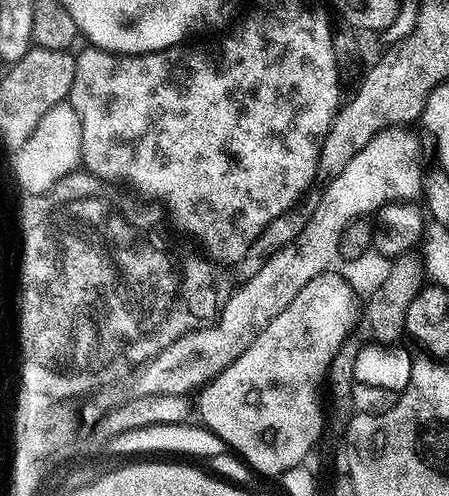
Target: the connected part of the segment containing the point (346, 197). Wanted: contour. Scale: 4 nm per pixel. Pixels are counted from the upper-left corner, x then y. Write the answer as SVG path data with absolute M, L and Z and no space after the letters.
M395 127L379 132L354 155L340 174L331 177L329 185L319 195L316 210L307 215L307 222L295 241L281 245L280 251L225 306L223 304L215 321L201 325L199 329L192 330L180 339L174 340L169 347L159 351L147 363L146 382L155 393L188 396L191 395L191 390L196 392L202 388L202 380L211 382L212 379L217 378L231 362L238 360L238 356L242 356L242 352L246 352L249 344L290 305L298 296L298 292L302 292L302 288L310 284L310 280L314 280L314 276L325 273L331 267L328 265L335 260L336 253L340 250L340 241L342 243L345 241L350 224L361 221L364 219L362 217L370 213L373 215L386 203L417 201L423 195L426 171L423 170L422 146L417 136L408 131L412 130Z

